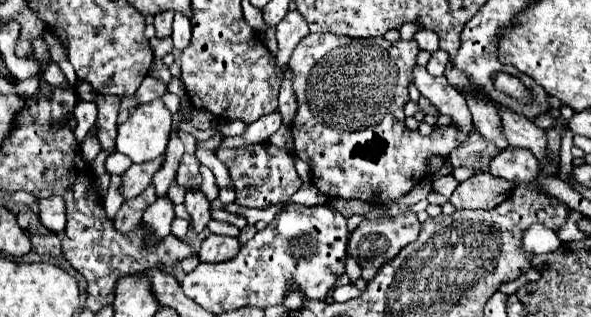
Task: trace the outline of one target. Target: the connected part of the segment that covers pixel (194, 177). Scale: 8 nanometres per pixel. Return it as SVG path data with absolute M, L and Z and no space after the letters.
M179 130L179 138L181 142L185 144L185 154L181 158L181 164L179 164L179 172L177 172L177 178L175 182L181 184L183 188L191 190L191 188L199 188L201 186L201 174L199 174L199 160L195 156L195 138L185 132L185 130Z

